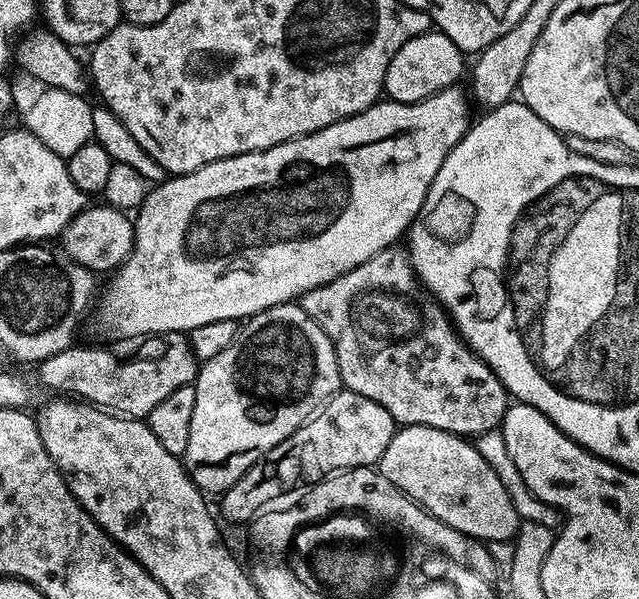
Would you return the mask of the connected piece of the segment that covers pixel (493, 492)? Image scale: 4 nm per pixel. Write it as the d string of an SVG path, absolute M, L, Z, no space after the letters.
M401 426L394 433L391 444L387 444L381 454L379 469L381 474L387 476L387 480L391 480L391 484L400 488L408 498L424 506L430 514L434 514L460 534L494 544L493 542L501 542L504 538L512 539L517 533L518 507L514 506L507 488L503 488L499 476L495 476L493 469L485 463L476 445L464 437L430 426Z

